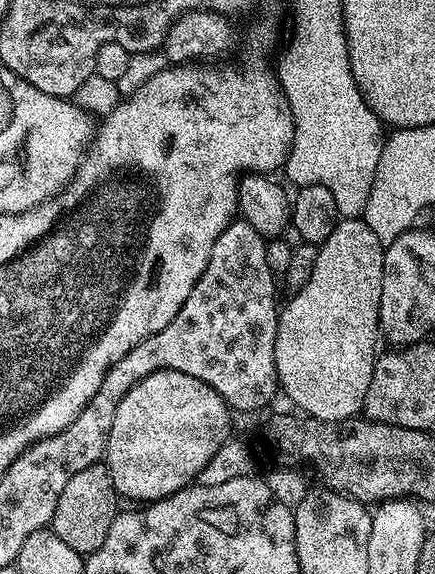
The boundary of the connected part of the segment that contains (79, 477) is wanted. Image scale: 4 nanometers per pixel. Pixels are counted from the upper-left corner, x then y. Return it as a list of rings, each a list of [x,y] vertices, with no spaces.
[[[104,462],[87,465],[87,469],[79,469],[67,483],[63,493],[59,495],[59,505],[55,505],[55,513],[51,530],[66,544],[75,549],[75,553],[87,556],[95,553],[99,545],[107,537],[107,529],[111,529],[111,521],[119,513],[119,496],[113,478]]]

